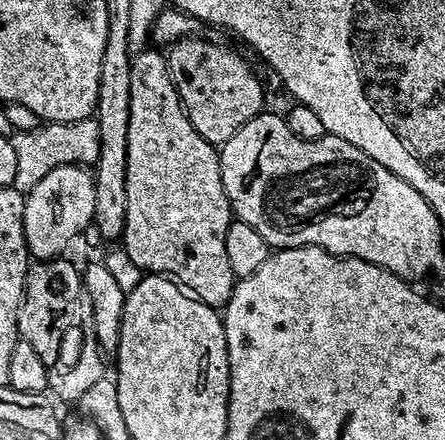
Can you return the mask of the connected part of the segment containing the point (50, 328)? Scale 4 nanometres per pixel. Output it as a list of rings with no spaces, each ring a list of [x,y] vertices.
[[[66,257],[34,261],[27,266],[22,304],[18,310],[18,334],[21,339],[28,341],[28,345],[32,345],[32,349],[39,354],[40,361],[44,361],[48,368],[59,366],[58,358],[62,355],[66,330],[69,329],[74,315],[76,319],[83,295],[79,268],[74,268]]]

